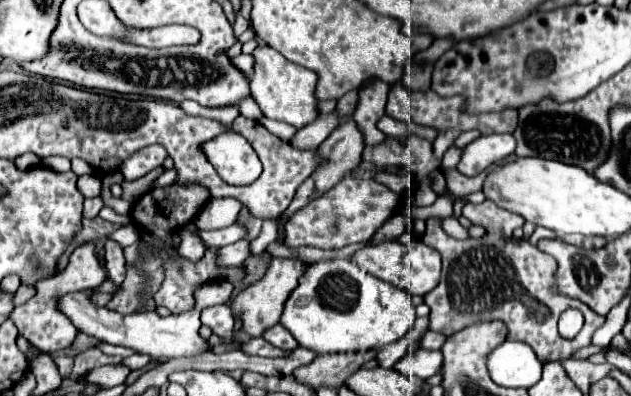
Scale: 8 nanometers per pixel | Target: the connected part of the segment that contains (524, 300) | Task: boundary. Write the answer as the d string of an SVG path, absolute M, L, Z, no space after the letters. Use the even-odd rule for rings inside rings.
M487 201L487 235L481 239L451 239L443 231L439 217L427 219L427 233L421 241L425 239L423 243L437 249L443 259L441 281L425 295L425 303L431 309L429 329L449 337L473 323L499 319L509 327L509 339L529 343L541 363L569 359L577 349L591 345L593 331L605 323L605 317L591 311L585 303L557 291L557 261L531 243L513 237L513 229L523 227L523 223L523 217L497 207L493 201ZM569 307L579 309L585 317L583 329L571 341L557 333L559 315Z

